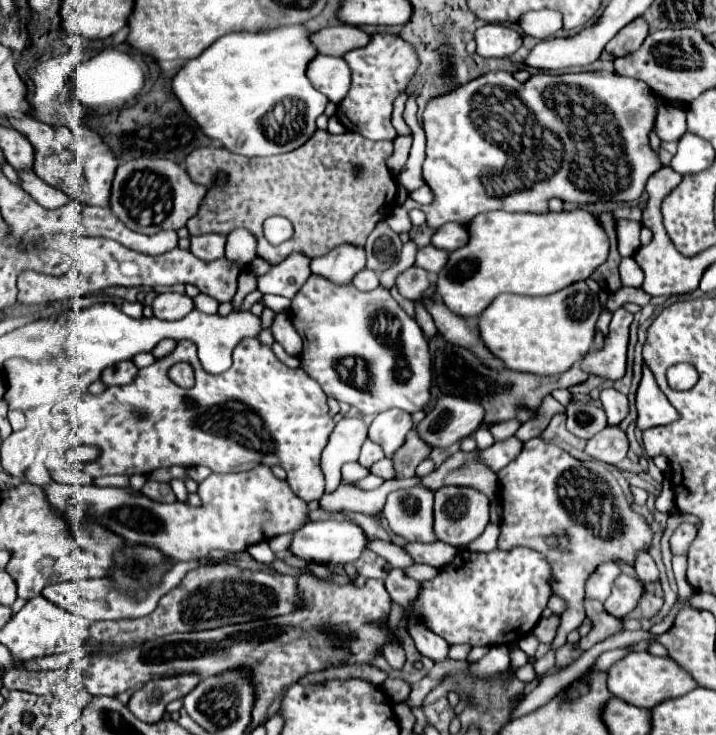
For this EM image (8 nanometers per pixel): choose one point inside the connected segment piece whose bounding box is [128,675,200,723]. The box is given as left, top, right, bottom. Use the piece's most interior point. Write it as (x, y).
(149, 703)

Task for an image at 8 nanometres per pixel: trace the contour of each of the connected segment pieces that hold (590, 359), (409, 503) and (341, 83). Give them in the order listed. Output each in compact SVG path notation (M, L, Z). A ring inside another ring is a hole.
M618 309L612 315L610 335L604 341L604 349L598 353L588 353L582 359L582 371L590 375L600 375L610 381L618 381L626 373L626 349L628 349L628 329L634 315L626 309Z
M424 487L400 489L388 495L388 503L384 505L384 515L388 511L390 529L404 537L406 541L420 543L436 543L436 535L432 531L432 503L434 493Z
M318 55L306 71L310 83L322 91L332 103L340 103L350 89L350 67L340 57Z

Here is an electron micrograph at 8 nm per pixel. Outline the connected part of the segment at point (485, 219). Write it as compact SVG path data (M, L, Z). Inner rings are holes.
M584 209L544 215L488 211L470 221L470 241L450 253L448 265L438 275L436 293L450 311L474 319L500 293L550 295L588 279L608 257L608 247L598 217Z

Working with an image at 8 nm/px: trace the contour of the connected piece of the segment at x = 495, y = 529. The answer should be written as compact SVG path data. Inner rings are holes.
M490 523L490 525L484 529L484 533L482 533L478 539L474 539L474 541L468 545L468 549L488 553L488 551L496 549L498 535L500 535L500 525L492 525L492 523Z

